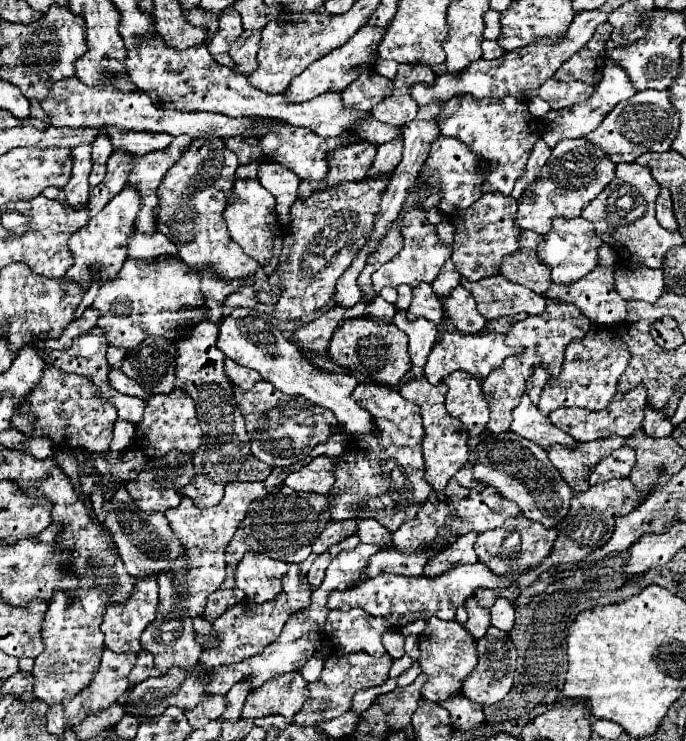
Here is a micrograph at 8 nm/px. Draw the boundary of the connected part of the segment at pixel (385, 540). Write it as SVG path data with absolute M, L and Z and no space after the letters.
M359 519L359 539L361 543L373 543L381 549L393 549L393 541L389 537L389 531L379 525L375 519Z

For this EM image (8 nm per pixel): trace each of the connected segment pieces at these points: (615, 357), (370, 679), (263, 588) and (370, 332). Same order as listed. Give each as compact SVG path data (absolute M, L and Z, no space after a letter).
M593 323L581 341L573 341L567 347L561 375L543 387L541 401L537 405L539 411L543 415L549 415L553 409L559 409L559 407L585 407L589 411L605 409L615 395L617 379L629 365L629 359L631 359L631 353L619 329Z
M333 653L323 667L323 673L317 681L307 683L309 689L309 697L301 709L299 715L295 715L295 723L297 725L315 725L321 721L329 721L333 717L343 715L345 711L349 711L351 707L351 699L359 689L369 689L369 687L377 687L381 683L387 681L387 673L391 669L393 659L389 655L383 657L371 657L367 653L351 653L351 655L341 655L341 653Z
M247 553L237 569L237 587L255 603L273 601L281 593L281 579L287 575L289 565L263 557L259 553Z
M365 317L349 319L339 327L339 331L333 335L329 345L329 357L333 363L347 367L351 371L357 371L361 375L367 375L371 381L379 385L399 385L403 383L403 377L411 369L411 359L407 357L405 333L399 331L393 323L379 325L379 323L367 321Z

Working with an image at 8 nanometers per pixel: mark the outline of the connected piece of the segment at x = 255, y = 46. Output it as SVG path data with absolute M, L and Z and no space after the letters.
M245 31L231 47L229 47L229 57L237 65L239 75L249 75L257 69L257 51L259 51L259 41L261 33L259 31Z

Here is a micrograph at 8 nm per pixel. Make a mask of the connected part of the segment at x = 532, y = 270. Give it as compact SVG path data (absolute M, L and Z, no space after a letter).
M523 231L521 233L523 249L519 253L507 257L507 261L503 261L503 269L501 269L501 275L505 279L531 289L537 295L545 295L553 283L551 269L547 265L543 265L543 261L537 257L537 247L539 247L539 241L543 241L543 239L545 237L539 233Z

